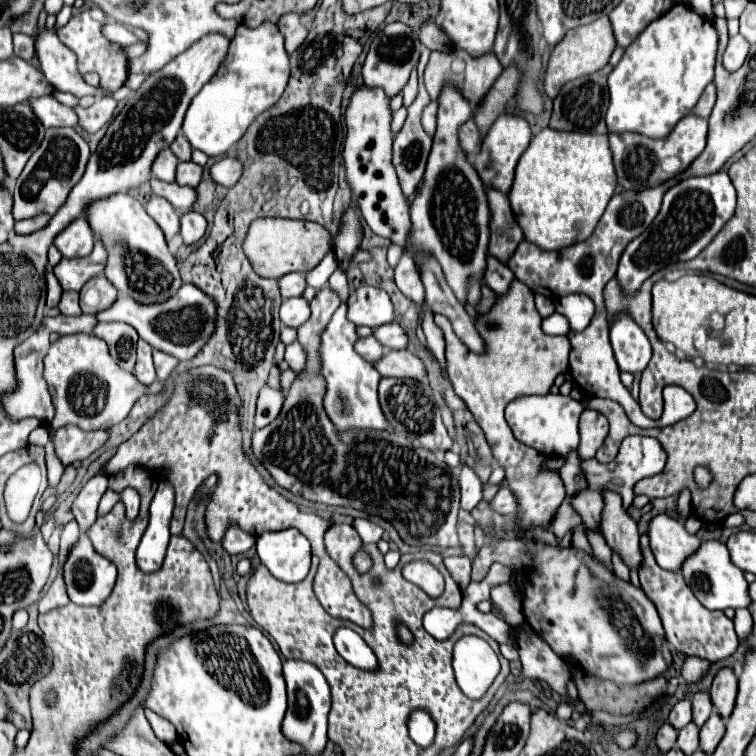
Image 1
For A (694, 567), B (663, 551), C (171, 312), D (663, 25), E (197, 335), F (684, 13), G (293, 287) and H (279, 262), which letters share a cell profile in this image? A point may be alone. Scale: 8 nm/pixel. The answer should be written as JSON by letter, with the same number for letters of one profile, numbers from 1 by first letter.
{"A":1,"B":2,"C":3,"D":4,"E":3,"F":4,"G":5,"H":6}

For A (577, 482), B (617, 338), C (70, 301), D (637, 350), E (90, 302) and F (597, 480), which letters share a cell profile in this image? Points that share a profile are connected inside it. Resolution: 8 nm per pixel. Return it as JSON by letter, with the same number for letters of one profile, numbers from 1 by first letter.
{"A":1,"B":2,"C":3,"D":2,"E":4,"F":5}

